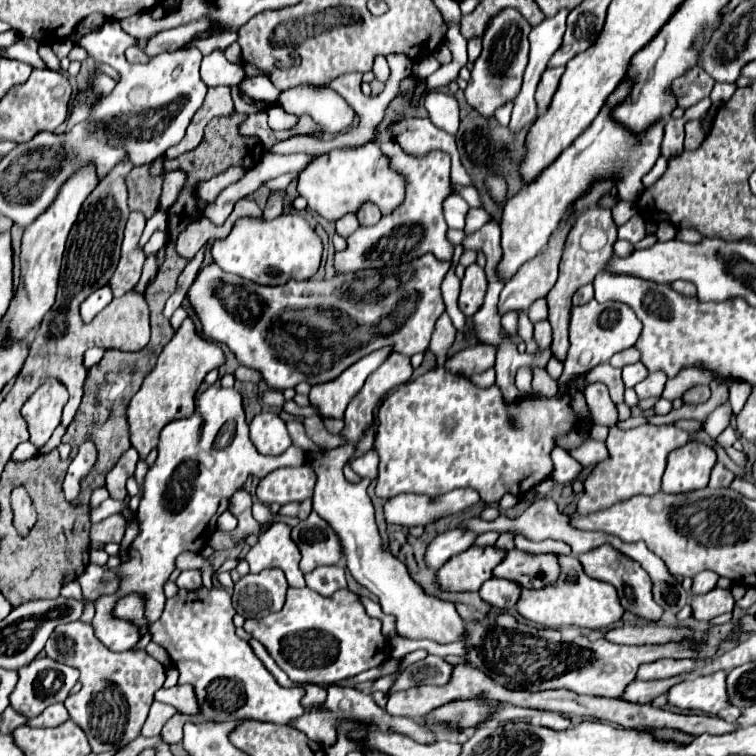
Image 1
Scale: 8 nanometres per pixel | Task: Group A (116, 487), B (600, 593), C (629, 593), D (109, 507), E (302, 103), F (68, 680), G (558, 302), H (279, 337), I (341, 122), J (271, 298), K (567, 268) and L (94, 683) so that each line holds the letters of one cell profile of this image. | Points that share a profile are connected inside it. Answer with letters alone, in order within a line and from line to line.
A
B
C
D
E I
F
G K
H J
L

